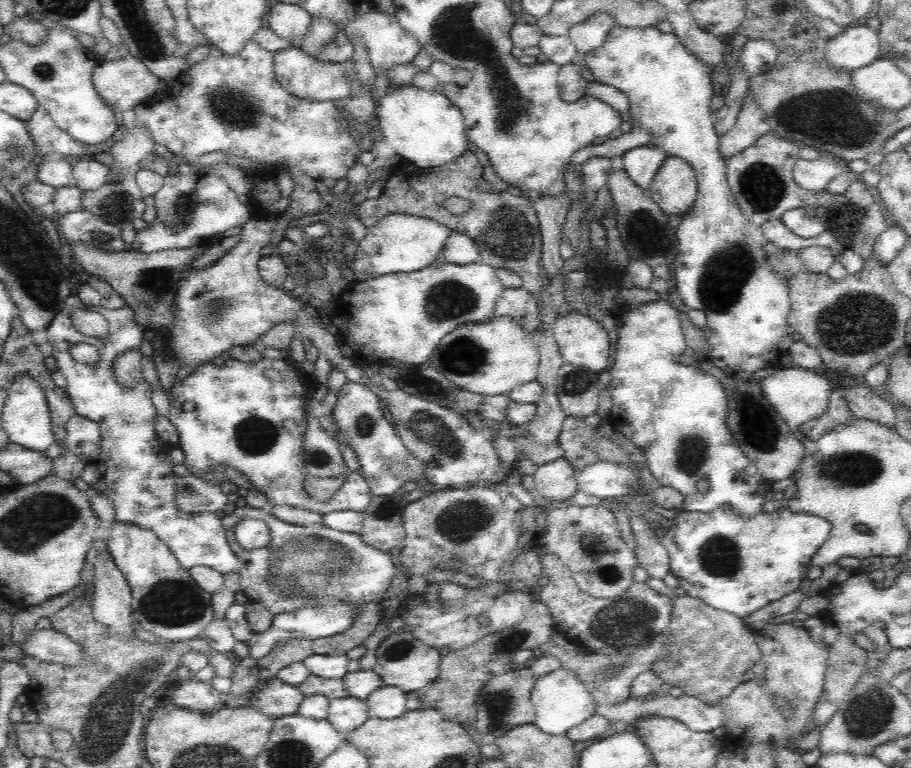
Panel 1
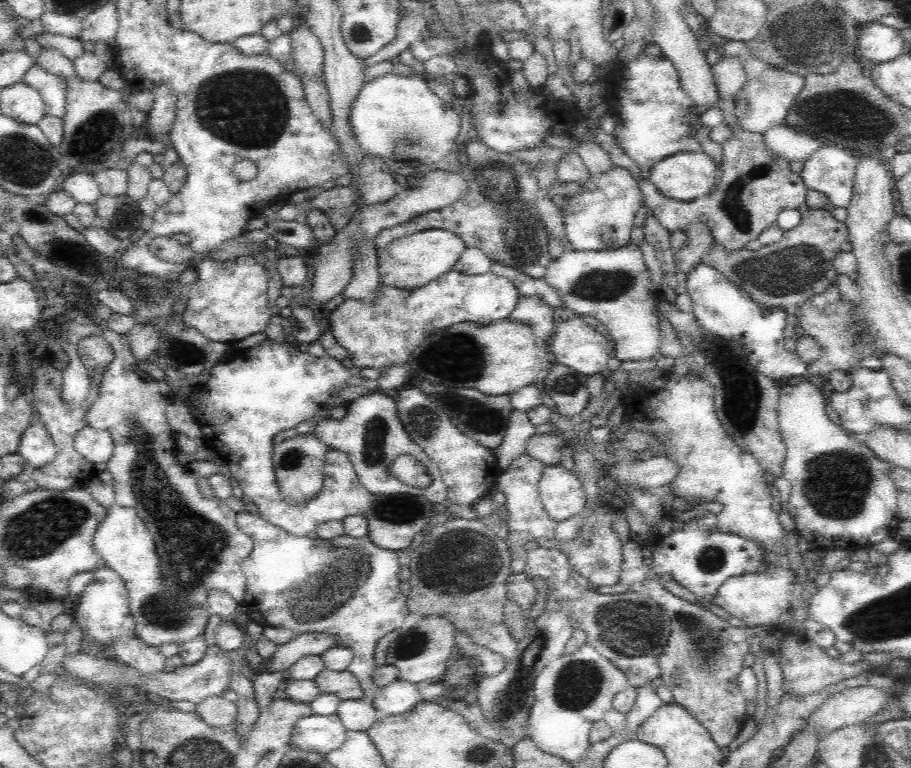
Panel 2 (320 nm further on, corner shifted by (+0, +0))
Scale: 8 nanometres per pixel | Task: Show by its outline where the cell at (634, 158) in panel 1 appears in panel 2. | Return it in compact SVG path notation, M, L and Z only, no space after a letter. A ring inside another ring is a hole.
M614 165L608 172L590 175L580 183L580 192L563 212L565 235L572 250L609 251L630 243L634 216L643 206L643 194L630 171Z

